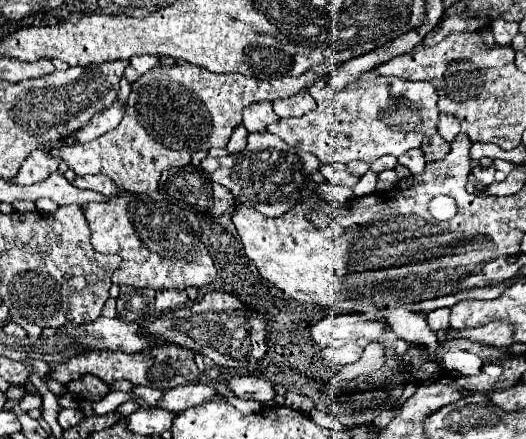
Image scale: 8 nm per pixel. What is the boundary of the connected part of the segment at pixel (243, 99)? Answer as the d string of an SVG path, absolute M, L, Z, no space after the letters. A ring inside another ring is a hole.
M190 62L182 64L160 64L140 76L132 84L132 92L126 102L126 114L120 122L118 128L112 132L106 132L104 136L92 140L92 142L80 142L70 148L60 148L62 160L76 172L76 174L104 174L108 176L116 186L134 190L134 192L144 192L150 194L158 188L160 174L168 168L180 168L190 164L192 154L200 150L210 150L210 148L226 148L232 130L242 122L242 108L254 102L262 100L278 100L278 98L288 98L296 92L306 90L308 86L324 82L324 74L318 70L310 70L302 76L286 76L286 78L272 78L272 80L256 80L248 78L242 74L212 74L202 66L194 66Z

